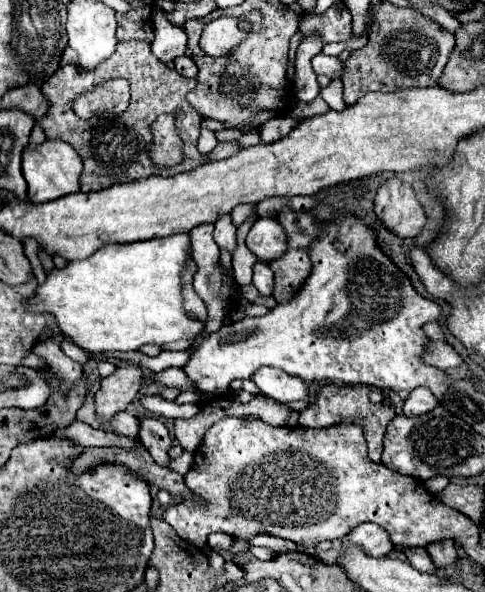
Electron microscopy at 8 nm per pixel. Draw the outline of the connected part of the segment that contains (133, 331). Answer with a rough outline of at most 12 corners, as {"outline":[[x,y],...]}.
{"outline":[[184,232],[52,268],[24,308],[86,352],[196,338]]}

